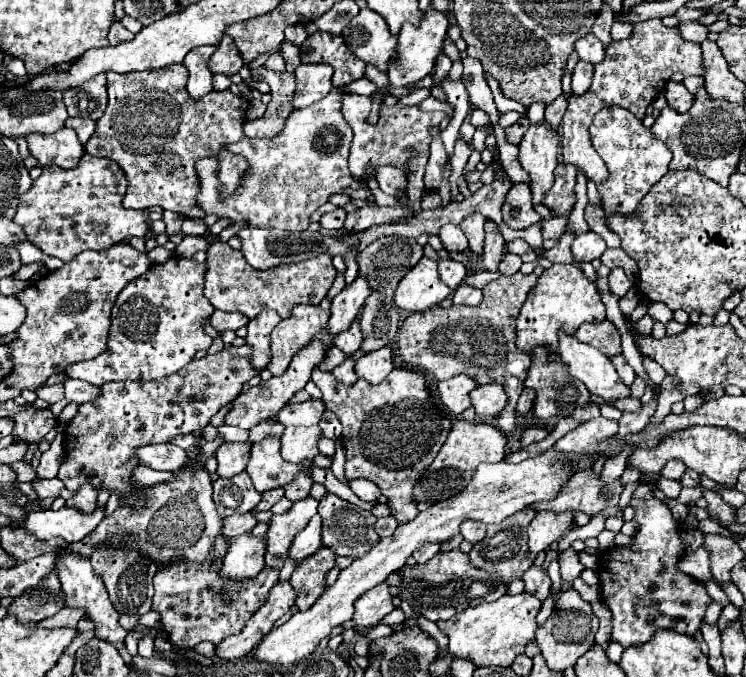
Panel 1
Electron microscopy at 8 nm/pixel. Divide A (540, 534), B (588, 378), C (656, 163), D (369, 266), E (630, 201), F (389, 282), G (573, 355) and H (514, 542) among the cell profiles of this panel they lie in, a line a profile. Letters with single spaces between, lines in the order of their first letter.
A
B G
C E
D F
H

